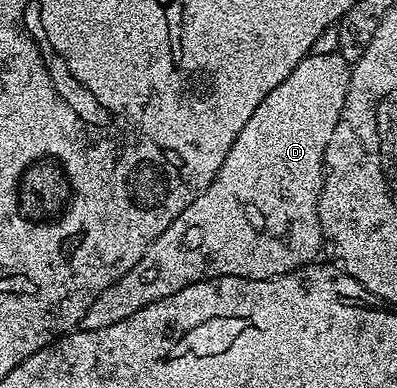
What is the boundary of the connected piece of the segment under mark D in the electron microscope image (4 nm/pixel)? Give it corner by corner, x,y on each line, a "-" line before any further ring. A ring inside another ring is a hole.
311,51
303,61
296,63
292,75
288,75
288,79
284,79
284,83
280,83
280,87
272,87
272,91
268,91
264,103
260,103
260,107
256,107
256,111
252,111
252,119
248,119
248,123
244,123
240,135
236,135
236,143
232,143
228,155
224,155
224,163
220,163
220,171
216,171
216,179
212,179
212,183
208,183
205,191
196,199
192,199
192,203
188,207
184,207
184,211
180,211
180,215
176,215
176,219
172,219
172,223
167,229
146,248
142,258
136,263
136,267
132,267
132,271
128,271
119,281
112,283
112,287
108,287
104,291
100,291
100,295
96,295
92,307
88,307
88,311
84,315
81,328
96,331
100,327
112,327
112,323
120,323
120,319
128,319
128,315
140,311
140,307
148,307
148,303
156,303
192,283
207,281
213,277
243,277
253,281
271,281
273,277
283,277
285,273
291,273
293,269
311,264
317,258
314,256
320,251
323,252
322,228
318,218
318,196
322,190
326,148
332,139
332,131
336,131
336,123
340,119
344,99
348,95
352,65
351,62
345,61
341,53
337,51
318,52

